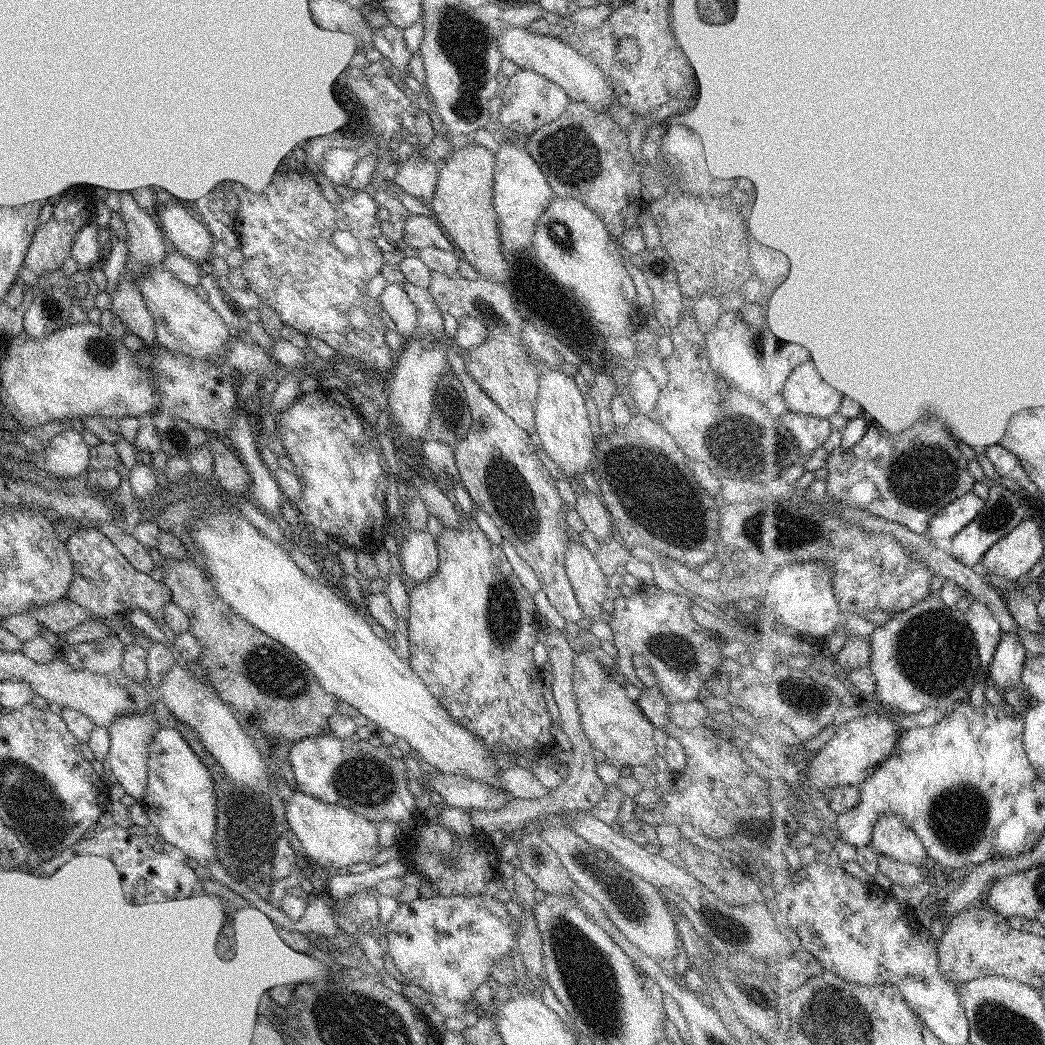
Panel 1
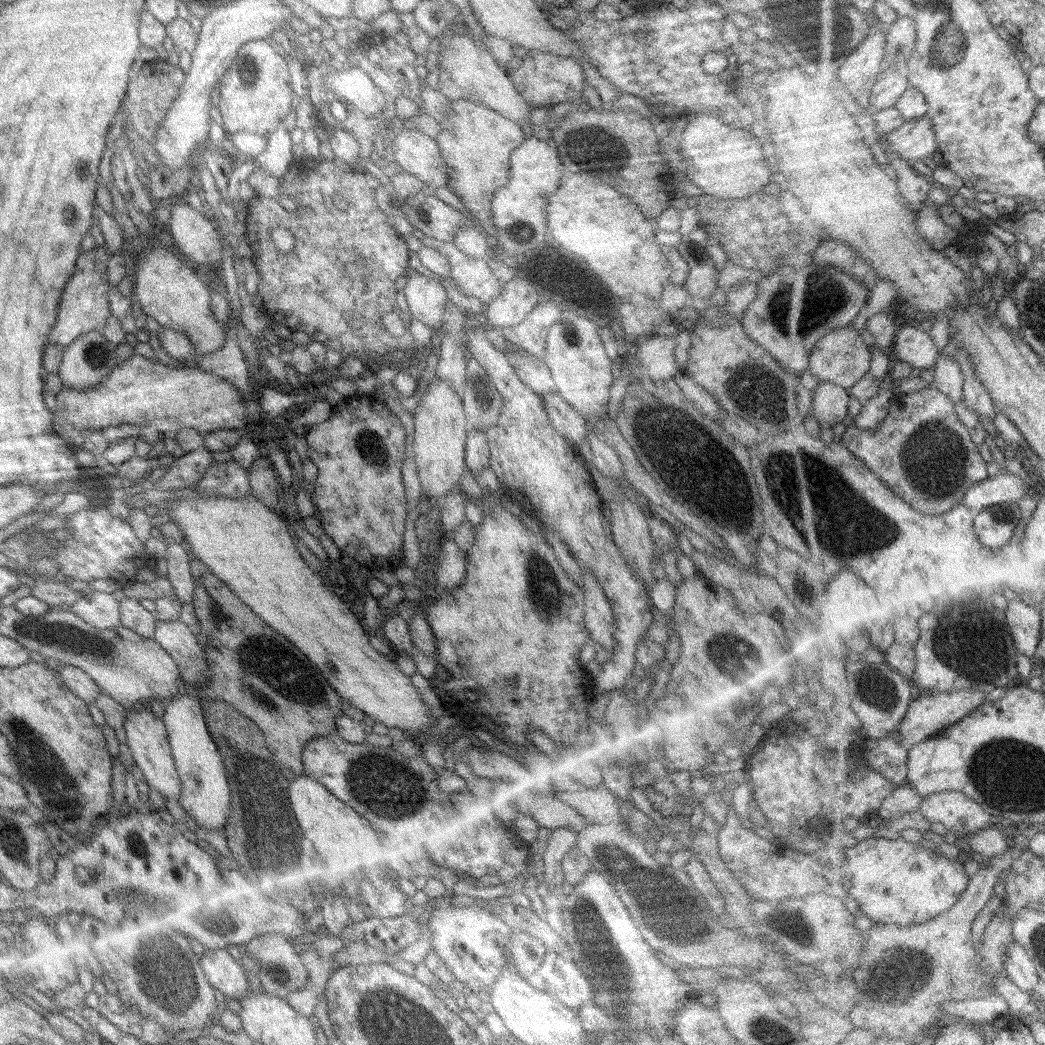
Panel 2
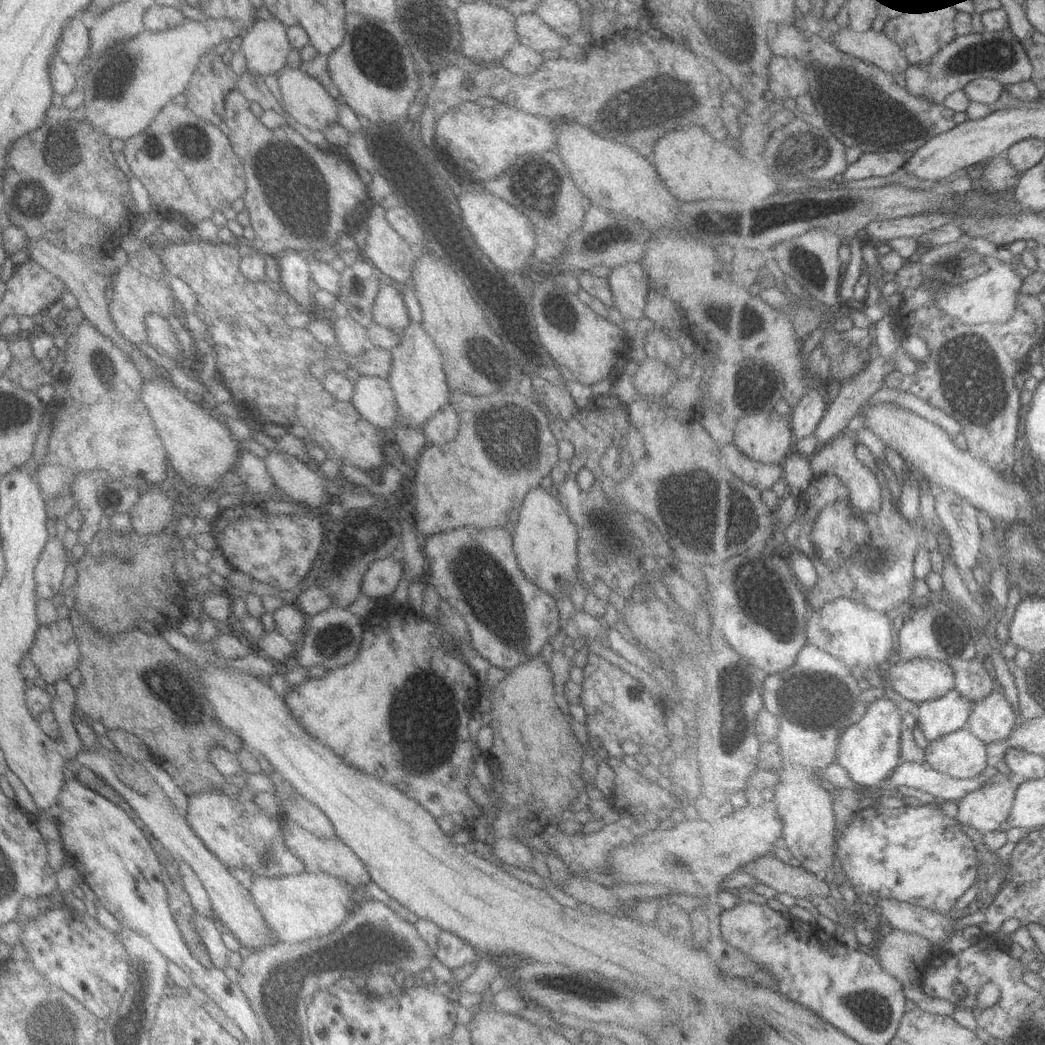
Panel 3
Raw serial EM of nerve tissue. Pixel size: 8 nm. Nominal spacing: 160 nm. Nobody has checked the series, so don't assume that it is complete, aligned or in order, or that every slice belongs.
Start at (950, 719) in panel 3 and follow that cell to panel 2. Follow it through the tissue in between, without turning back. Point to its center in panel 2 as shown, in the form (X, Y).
(1025, 624)

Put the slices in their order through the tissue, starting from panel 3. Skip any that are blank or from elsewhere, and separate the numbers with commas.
3, 1, 2

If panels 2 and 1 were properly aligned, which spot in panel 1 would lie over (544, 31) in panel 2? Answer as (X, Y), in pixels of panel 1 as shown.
(526, 46)

